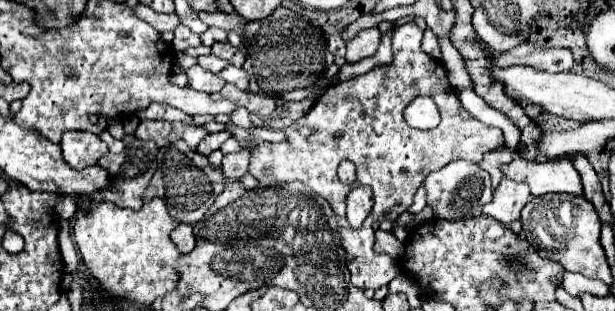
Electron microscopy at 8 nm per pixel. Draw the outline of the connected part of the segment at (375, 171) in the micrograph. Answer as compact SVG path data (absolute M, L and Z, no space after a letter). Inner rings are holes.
M408 22L402 24L394 30L392 34L392 54L394 60L384 66L384 68L374 68L358 78L352 80L344 80L344 82L336 82L332 86L328 86L324 90L324 94L320 94L320 98L314 102L312 110L300 118L298 122L292 124L292 128L286 128L286 140L282 142L258 142L258 154L254 152L252 160L250 160L250 174L268 184L276 184L276 182L292 182L292 180L302 180L306 182L312 190L316 190L316 194L320 194L322 198L328 198L332 210L338 214L340 218L340 238L342 238L342 246L346 250L346 258L348 258L348 270L352 274L352 284L360 286L360 288L380 288L382 284L388 284L396 274L398 274L398 266L394 266L394 260L386 254L378 254L374 251L375 232L372 227L374 222L382 222L382 220L396 220L402 212L406 212L412 206L412 198L414 192L418 190L418 186L424 182L424 178L432 172L432 170L440 170L442 166L446 166L452 160L472 160L472 162L480 162L482 156L486 152L498 150L504 144L504 136L500 128L488 128L476 120L464 120L460 118L460 100L458 94L452 90L446 70L438 60L432 60L422 48L423 31L418 24ZM418 96L430 96L440 110L442 122L438 124L438 128L434 130L414 130L406 124L404 120L404 108ZM300 126L310 126L314 132L310 136L302 136L298 132ZM338 160L352 160L356 164L356 182L352 184L344 184L340 182L336 168L338 168ZM354 186L370 186L374 188L374 208L370 212L370 216L364 220L364 224L354 230L346 220L346 212L344 212L344 198L346 194L354 188Z

